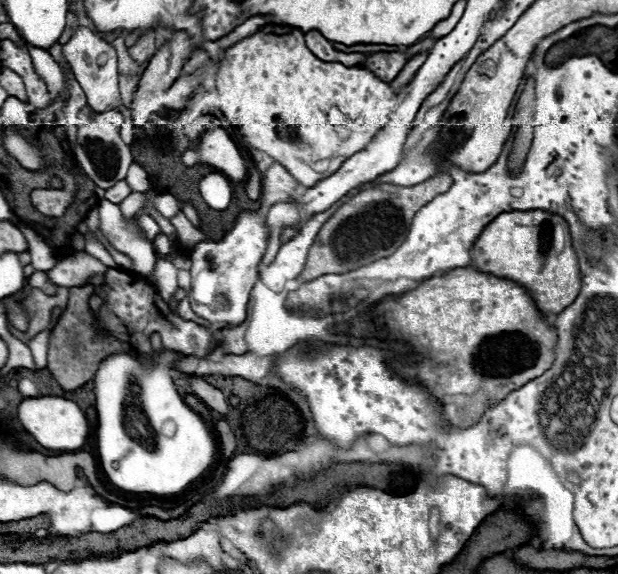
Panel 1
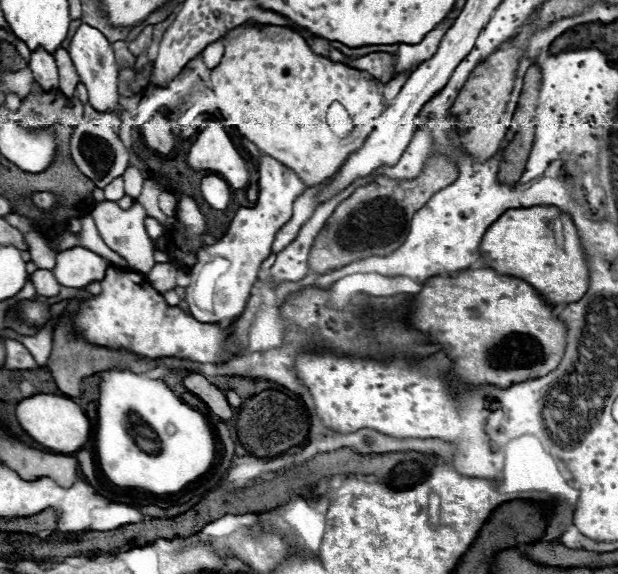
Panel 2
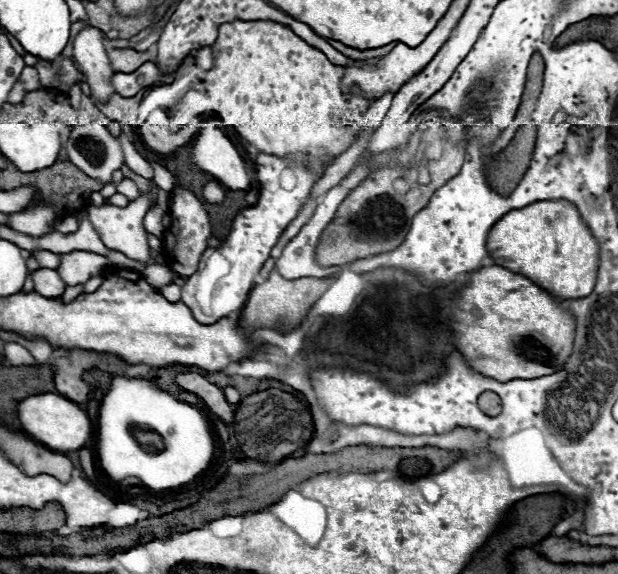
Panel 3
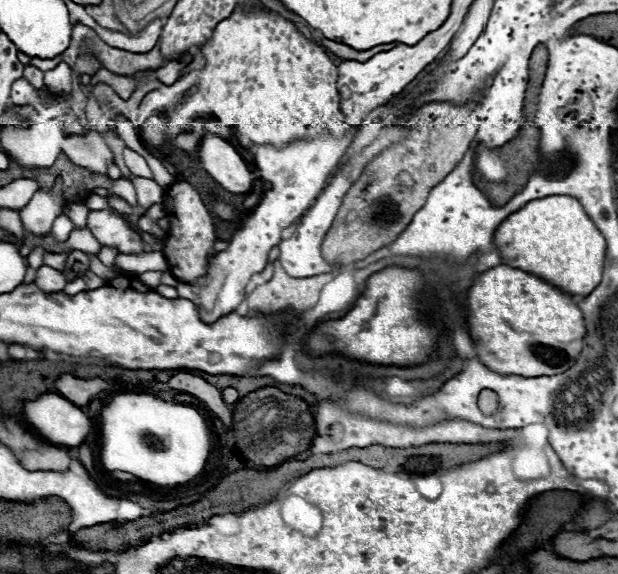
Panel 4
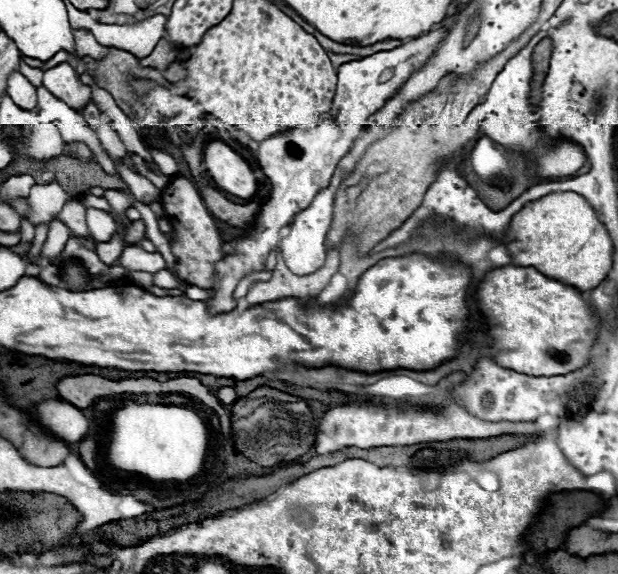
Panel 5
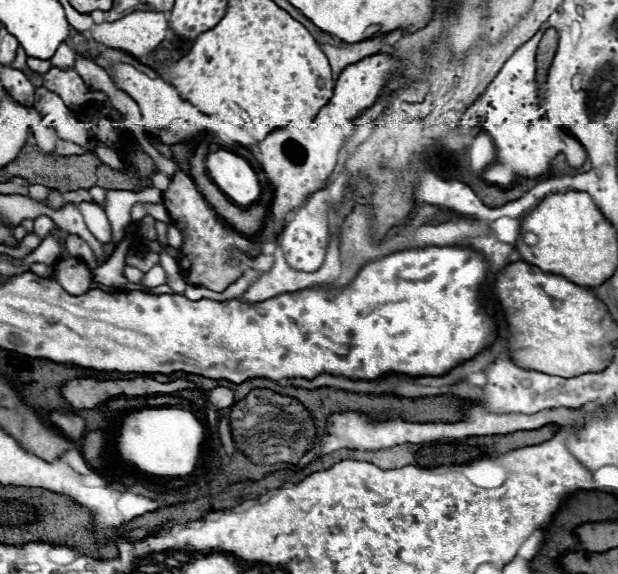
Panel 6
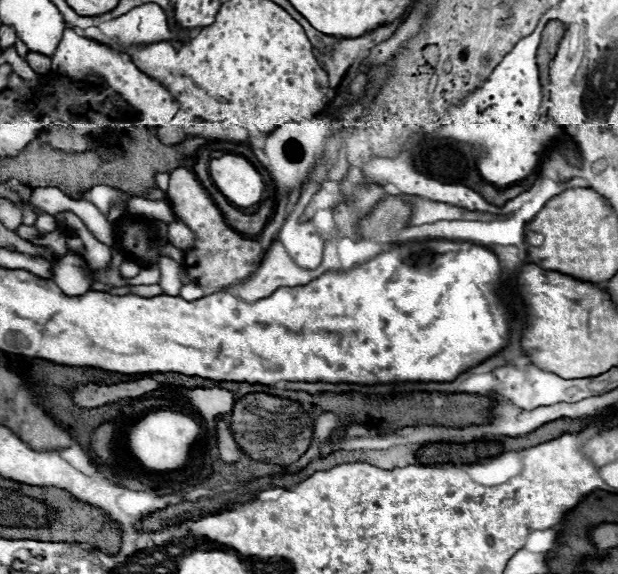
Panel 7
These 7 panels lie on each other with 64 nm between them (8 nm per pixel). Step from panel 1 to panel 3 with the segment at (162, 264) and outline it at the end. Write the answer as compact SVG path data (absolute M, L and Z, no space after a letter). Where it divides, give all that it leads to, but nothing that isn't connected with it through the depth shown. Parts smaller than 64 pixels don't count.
M148 266L142 270L142 278L154 288L162 288L174 282L174 272L170 272L170 266Z

